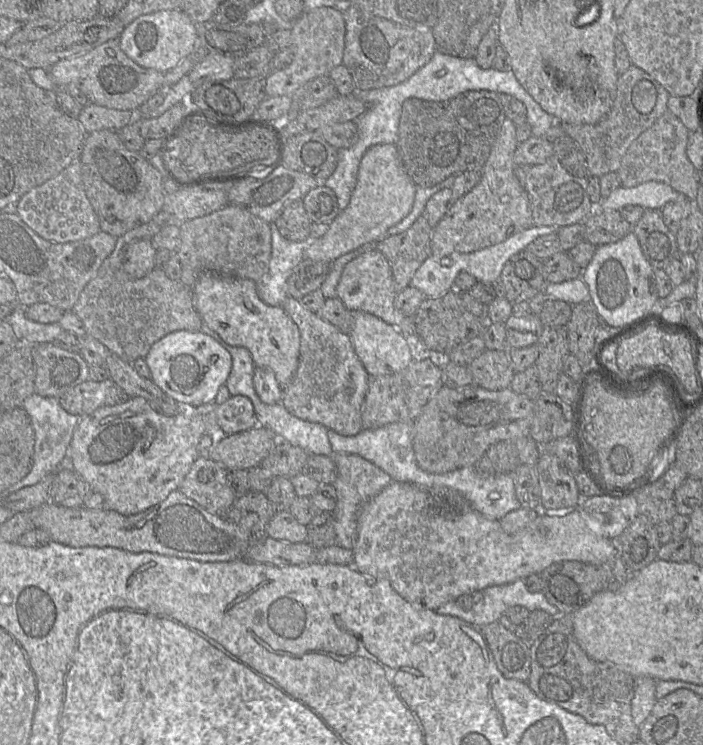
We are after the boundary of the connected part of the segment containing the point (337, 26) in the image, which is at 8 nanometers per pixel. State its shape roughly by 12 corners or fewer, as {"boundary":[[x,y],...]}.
{"boundary":[[339,8],[292,25],[292,63],[265,79],[268,97],[291,96],[343,64]]}

